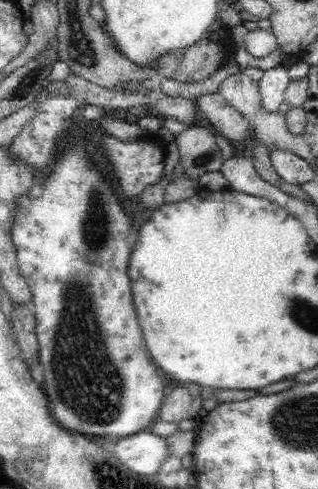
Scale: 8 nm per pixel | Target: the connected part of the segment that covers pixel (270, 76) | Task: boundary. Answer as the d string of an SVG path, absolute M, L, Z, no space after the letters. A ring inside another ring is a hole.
M282 64L263 71L263 76L258 80L259 92L263 97L263 107L267 112L277 112L284 103L284 92L290 80L288 69Z

